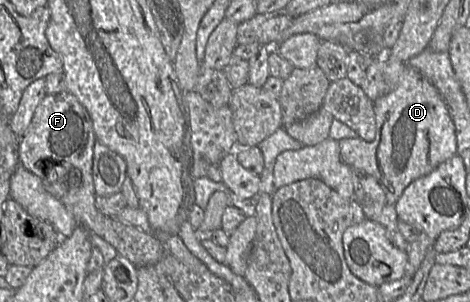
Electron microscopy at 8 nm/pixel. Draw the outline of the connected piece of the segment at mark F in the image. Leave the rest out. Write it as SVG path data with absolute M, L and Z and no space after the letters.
M64 91L57 94L46 94L38 104L27 130L23 136L20 137L18 148L19 163L31 173L32 170L36 171L38 167L47 167L46 160L48 160L48 158L61 164L62 167L58 167L57 170L52 170L52 174L45 176L53 176L54 179L57 177L58 179L62 179L63 183L65 183L65 175L68 176L68 191L64 192L60 201L73 216L78 226L83 226L90 233L97 234L103 238L116 249L118 255L124 256L136 267L155 265L165 254L165 247L155 234L146 233L133 225L123 224L118 220L105 216L96 207L96 193L92 174L93 151L96 141L97 138L91 118L85 107L72 93Z

